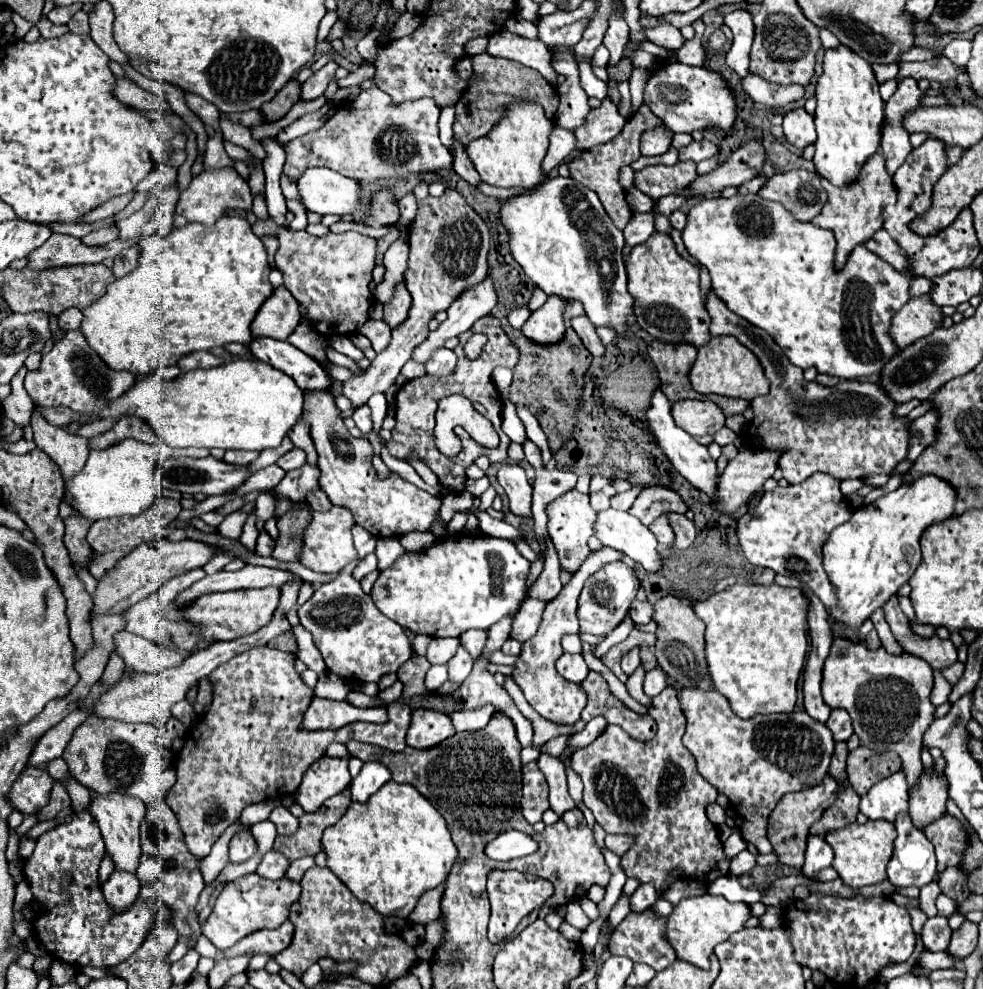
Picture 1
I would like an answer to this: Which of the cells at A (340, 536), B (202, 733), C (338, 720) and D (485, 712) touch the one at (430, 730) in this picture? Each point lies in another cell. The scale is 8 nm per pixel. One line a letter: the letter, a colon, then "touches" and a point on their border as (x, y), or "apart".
A: apart
B: touches (408, 727)
C: apart
D: touches (451, 722)

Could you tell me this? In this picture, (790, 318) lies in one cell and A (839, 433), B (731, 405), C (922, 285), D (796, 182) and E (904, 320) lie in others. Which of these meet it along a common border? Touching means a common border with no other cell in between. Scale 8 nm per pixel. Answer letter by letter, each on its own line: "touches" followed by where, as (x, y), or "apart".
A: touches (758, 327)
B: apart
C: touches (909, 287)
D: touches (784, 207)
E: touches (890, 324)

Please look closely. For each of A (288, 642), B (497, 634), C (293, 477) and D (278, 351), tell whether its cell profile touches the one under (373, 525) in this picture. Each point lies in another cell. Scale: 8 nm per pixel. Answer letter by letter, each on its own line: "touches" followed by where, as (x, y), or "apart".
A: apart
B: apart
C: touches (319, 475)
D: touches (319, 390)

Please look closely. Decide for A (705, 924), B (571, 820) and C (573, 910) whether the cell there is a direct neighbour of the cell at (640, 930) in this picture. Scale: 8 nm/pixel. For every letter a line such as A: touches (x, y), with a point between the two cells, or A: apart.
A: touches (668, 940)
B: apart
C: apart

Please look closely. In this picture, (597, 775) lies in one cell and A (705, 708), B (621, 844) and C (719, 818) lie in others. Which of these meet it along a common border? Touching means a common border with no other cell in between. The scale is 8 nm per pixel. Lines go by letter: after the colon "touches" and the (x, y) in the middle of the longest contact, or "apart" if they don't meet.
A: touches (685, 745)
B: touches (624, 835)
C: touches (707, 815)

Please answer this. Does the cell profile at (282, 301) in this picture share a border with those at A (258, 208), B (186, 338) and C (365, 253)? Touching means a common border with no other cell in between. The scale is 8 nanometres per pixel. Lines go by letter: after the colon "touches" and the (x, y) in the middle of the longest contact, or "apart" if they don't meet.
A: apart
B: touches (257, 313)
C: touches (291, 293)

